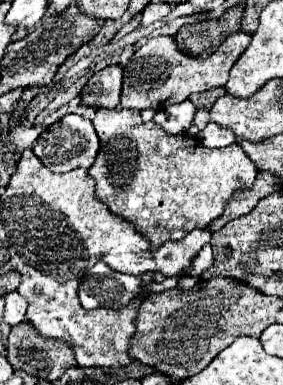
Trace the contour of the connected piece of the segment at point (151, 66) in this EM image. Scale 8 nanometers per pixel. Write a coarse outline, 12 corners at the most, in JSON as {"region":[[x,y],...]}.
{"region":[[228,36],[208,58],[150,38],[124,68],[120,106],[162,108],[226,86],[248,48]]}

